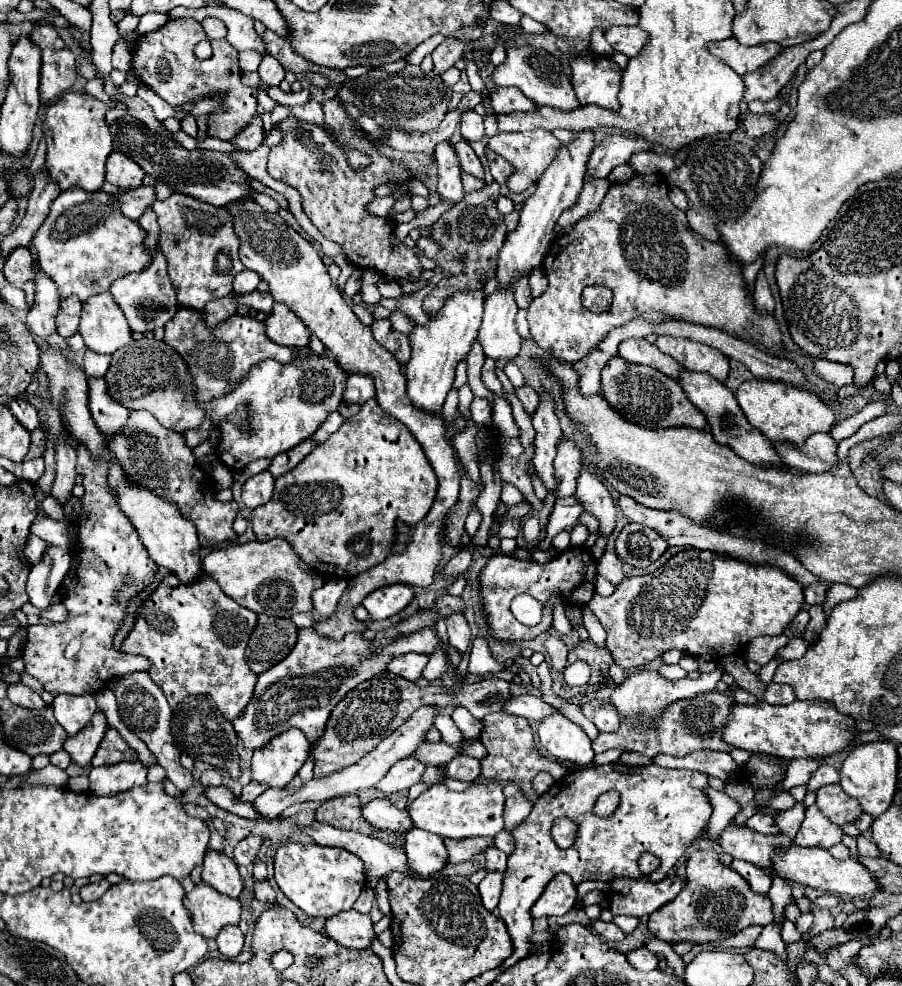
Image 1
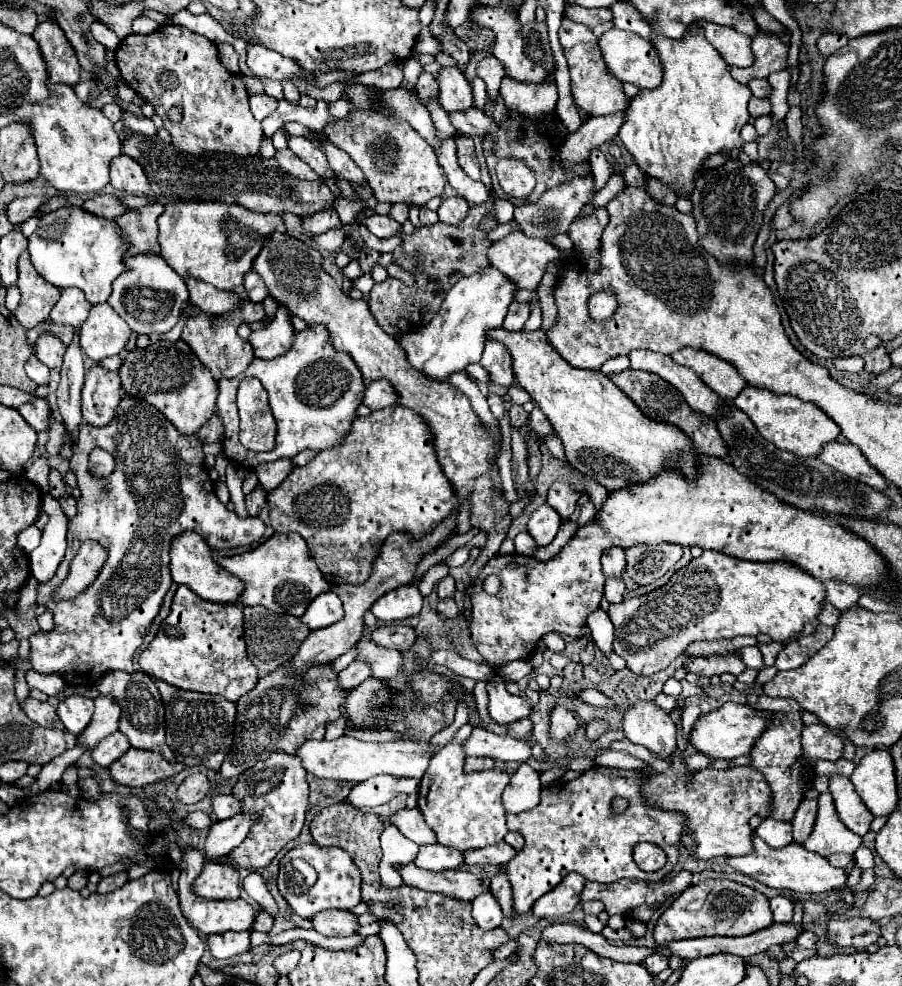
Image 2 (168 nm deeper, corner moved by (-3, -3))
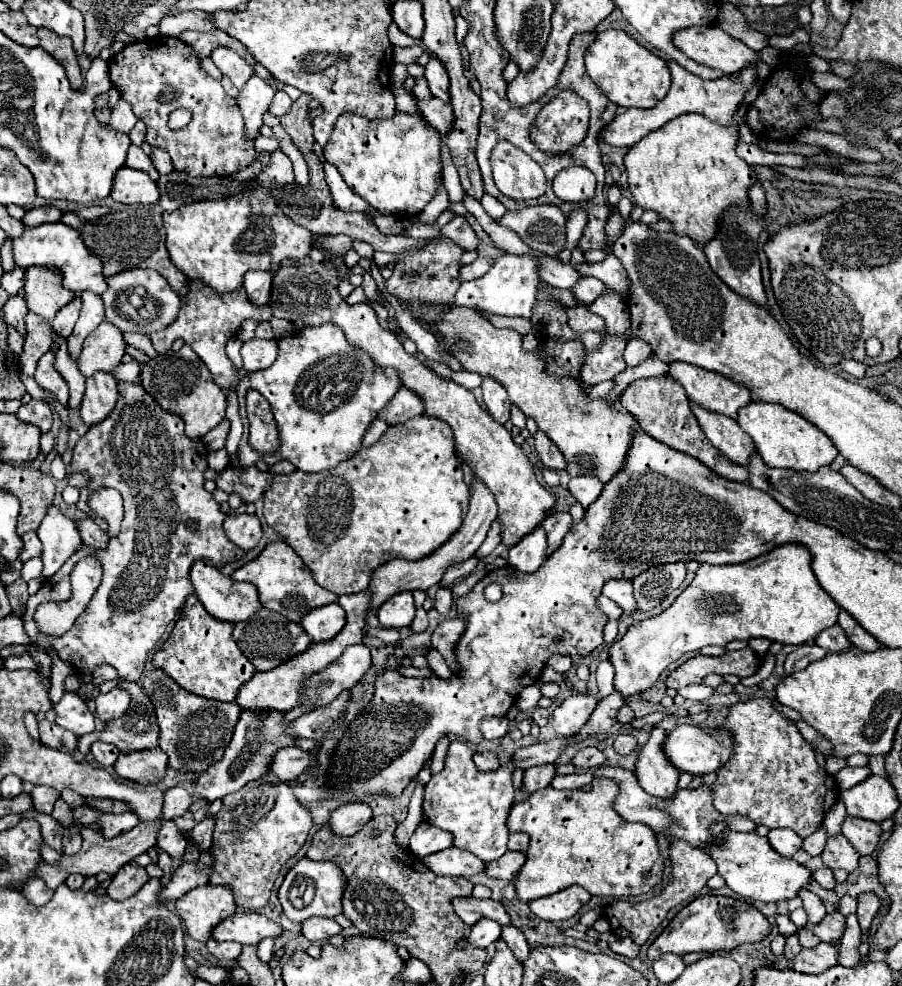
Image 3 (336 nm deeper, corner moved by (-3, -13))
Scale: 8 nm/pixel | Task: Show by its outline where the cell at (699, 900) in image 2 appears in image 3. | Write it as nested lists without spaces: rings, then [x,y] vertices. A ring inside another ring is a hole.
[[[700,896],[682,908],[674,920],[664,928],[664,932],[648,948],[648,958],[658,960],[662,954],[688,954],[688,952],[730,952],[742,944],[754,944],[770,934],[772,926],[762,912],[742,900],[724,896]]]

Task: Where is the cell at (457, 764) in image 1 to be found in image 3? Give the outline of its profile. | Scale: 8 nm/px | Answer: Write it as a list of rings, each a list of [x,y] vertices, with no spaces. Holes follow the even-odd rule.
[[[488,750],[488,752],[476,752],[474,754],[474,762],[480,770],[496,770],[500,768],[500,758],[494,750]]]

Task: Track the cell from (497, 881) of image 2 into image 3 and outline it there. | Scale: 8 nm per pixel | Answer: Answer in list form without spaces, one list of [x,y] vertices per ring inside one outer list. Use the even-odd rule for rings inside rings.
[[[504,926],[502,928],[502,938],[506,938],[508,948],[512,950],[512,954],[518,958],[518,962],[526,962],[530,956],[530,946],[524,938],[524,934],[516,928],[516,926]]]

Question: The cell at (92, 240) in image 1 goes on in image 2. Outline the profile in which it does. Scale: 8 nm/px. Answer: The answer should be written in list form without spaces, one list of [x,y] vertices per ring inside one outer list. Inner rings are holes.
[[[62,206],[44,214],[38,230],[28,238],[28,250],[36,272],[60,290],[72,286],[80,288],[90,304],[106,302],[116,276],[128,270],[124,264],[128,248],[130,242],[124,240],[124,232],[114,220],[94,216],[80,206]]]

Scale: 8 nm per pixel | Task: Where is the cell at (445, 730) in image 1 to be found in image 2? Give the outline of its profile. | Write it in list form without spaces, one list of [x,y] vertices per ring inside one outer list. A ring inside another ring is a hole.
[[[464,724],[452,742],[433,756],[418,790],[418,808],[430,830],[434,830],[436,842],[460,852],[496,844],[508,834],[502,792],[508,786],[510,776],[502,768],[492,768],[492,772],[464,774],[467,756],[462,742],[470,736],[470,732],[472,724]]]

